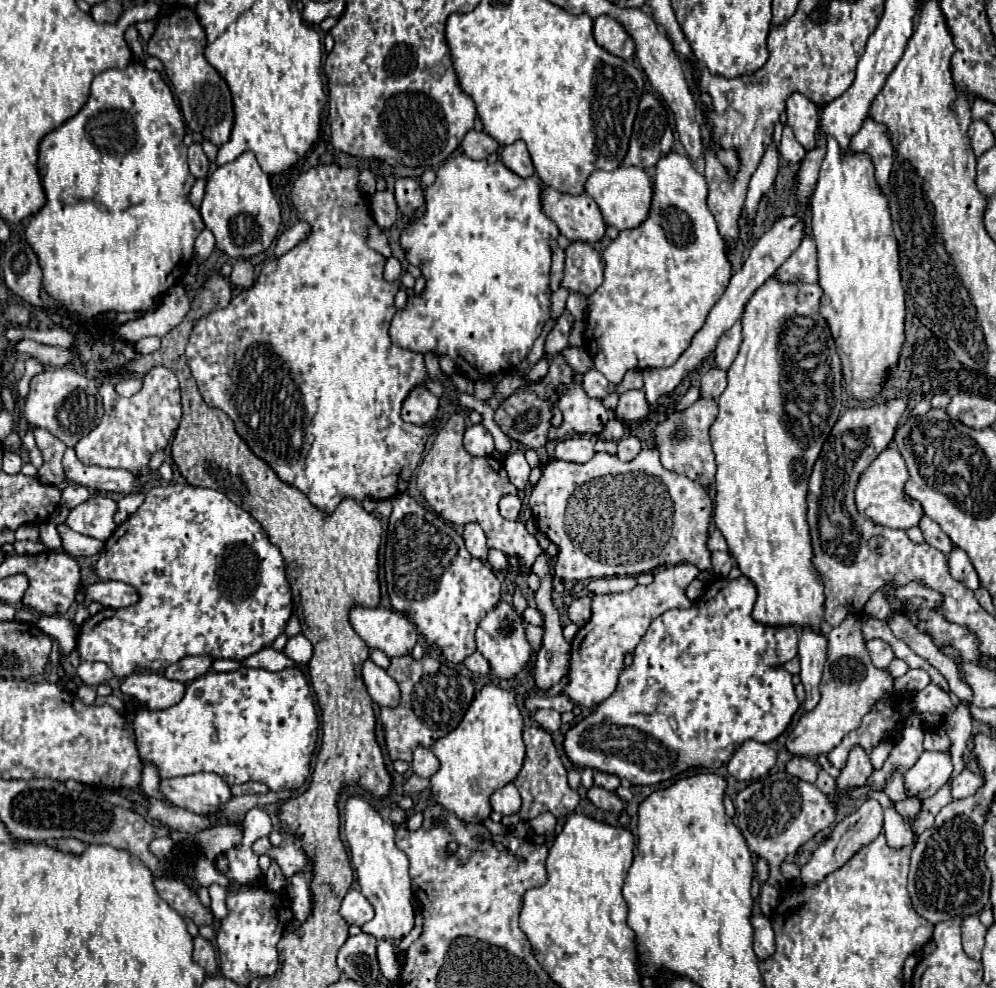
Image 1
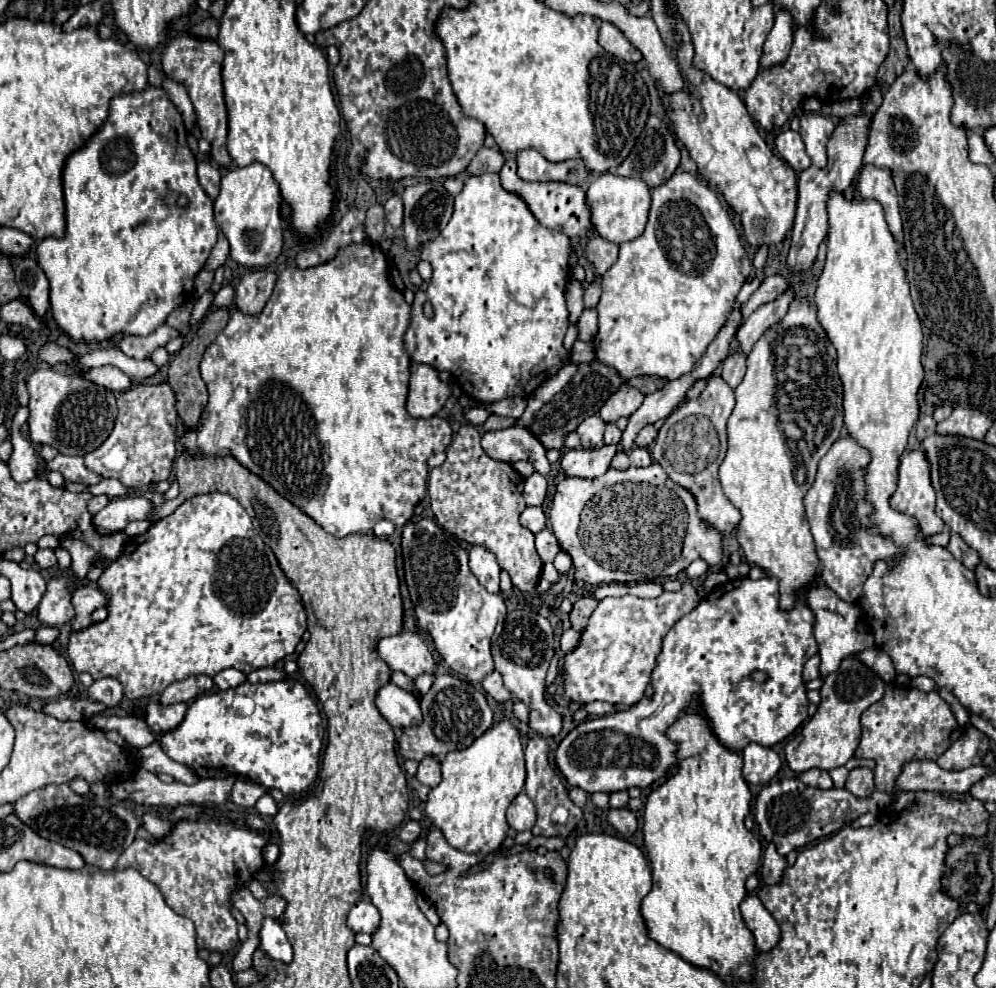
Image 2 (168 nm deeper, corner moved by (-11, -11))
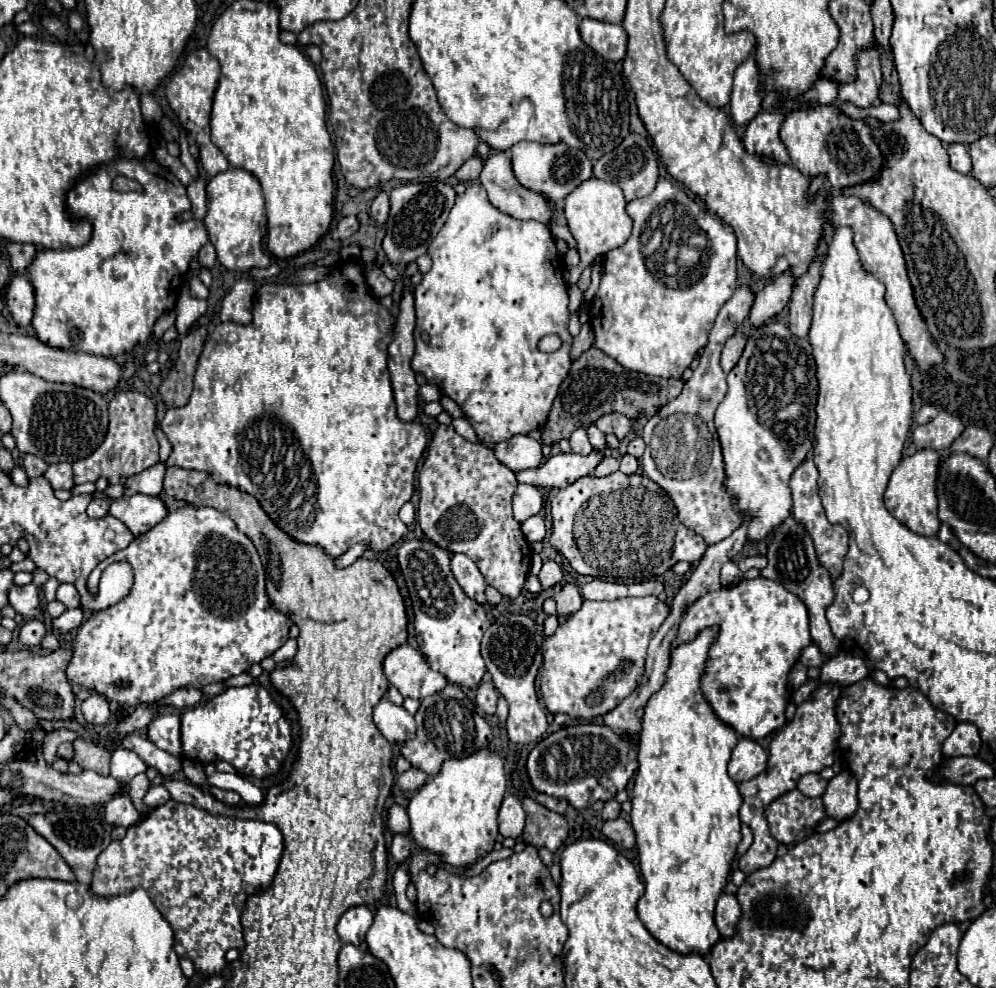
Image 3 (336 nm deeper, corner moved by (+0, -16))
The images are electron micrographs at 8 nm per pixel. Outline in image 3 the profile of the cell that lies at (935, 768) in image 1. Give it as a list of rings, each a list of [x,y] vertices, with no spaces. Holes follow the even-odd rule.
[[[960,722],[954,732],[944,740],[942,752],[946,758],[954,756],[976,756],[980,750],[978,728],[970,722]]]

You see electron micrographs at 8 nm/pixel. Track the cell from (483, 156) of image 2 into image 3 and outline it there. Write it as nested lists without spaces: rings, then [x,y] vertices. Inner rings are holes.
[[[472,156],[468,162],[464,162],[460,168],[458,168],[458,172],[454,174],[458,180],[462,180],[462,182],[468,182],[468,180],[478,180],[478,176],[480,176],[480,172],[482,172],[482,166],[484,166],[484,162],[478,158],[478,156]]]

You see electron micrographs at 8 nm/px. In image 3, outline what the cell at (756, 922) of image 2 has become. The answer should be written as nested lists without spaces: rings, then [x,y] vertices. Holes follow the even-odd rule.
[[[722,892],[714,910],[714,924],[720,936],[732,936],[732,924],[736,924],[738,918],[740,918],[740,904],[736,904],[736,896]]]

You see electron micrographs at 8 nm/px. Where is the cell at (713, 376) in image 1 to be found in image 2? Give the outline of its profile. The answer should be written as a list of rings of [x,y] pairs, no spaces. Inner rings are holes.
[[[741,353],[729,355],[721,365],[721,379],[731,389],[735,389],[743,381],[743,375],[745,375],[745,357]]]

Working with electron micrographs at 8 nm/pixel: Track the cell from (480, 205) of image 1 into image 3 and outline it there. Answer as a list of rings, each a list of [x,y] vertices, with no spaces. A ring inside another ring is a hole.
[[[474,182],[456,198],[446,226],[432,240],[428,254],[434,266],[414,290],[416,350],[412,370],[422,374],[428,384],[438,386],[442,394],[450,396],[462,408],[478,440],[488,448],[516,434],[530,434],[542,428],[558,388],[572,366],[568,286],[562,278],[562,266],[550,230],[542,222],[538,226],[524,226],[522,220],[500,212],[490,204],[484,186]],[[548,334],[558,334],[564,340],[562,348],[552,354],[538,350],[540,338]]]

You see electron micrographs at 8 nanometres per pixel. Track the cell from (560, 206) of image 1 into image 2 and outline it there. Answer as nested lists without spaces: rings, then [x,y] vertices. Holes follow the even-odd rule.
[[[509,157],[505,161],[503,169],[499,171],[499,177],[501,177],[503,187],[507,187],[507,191],[515,191],[517,195],[523,195],[523,199],[527,199],[531,213],[535,215],[535,219],[539,219],[539,223],[543,227],[561,231],[561,233],[565,233],[569,237],[577,237],[577,239],[587,237],[593,223],[591,223],[591,207],[589,207],[587,195],[581,187],[571,185],[571,183],[523,183],[523,179],[519,179],[519,175],[517,175],[513,157]]]

